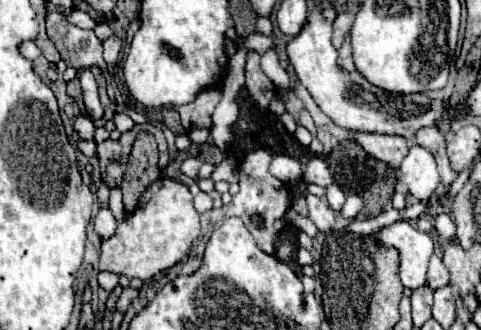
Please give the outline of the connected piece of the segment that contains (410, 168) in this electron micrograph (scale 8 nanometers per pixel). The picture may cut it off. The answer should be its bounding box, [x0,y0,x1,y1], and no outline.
[399,145,441,201]

